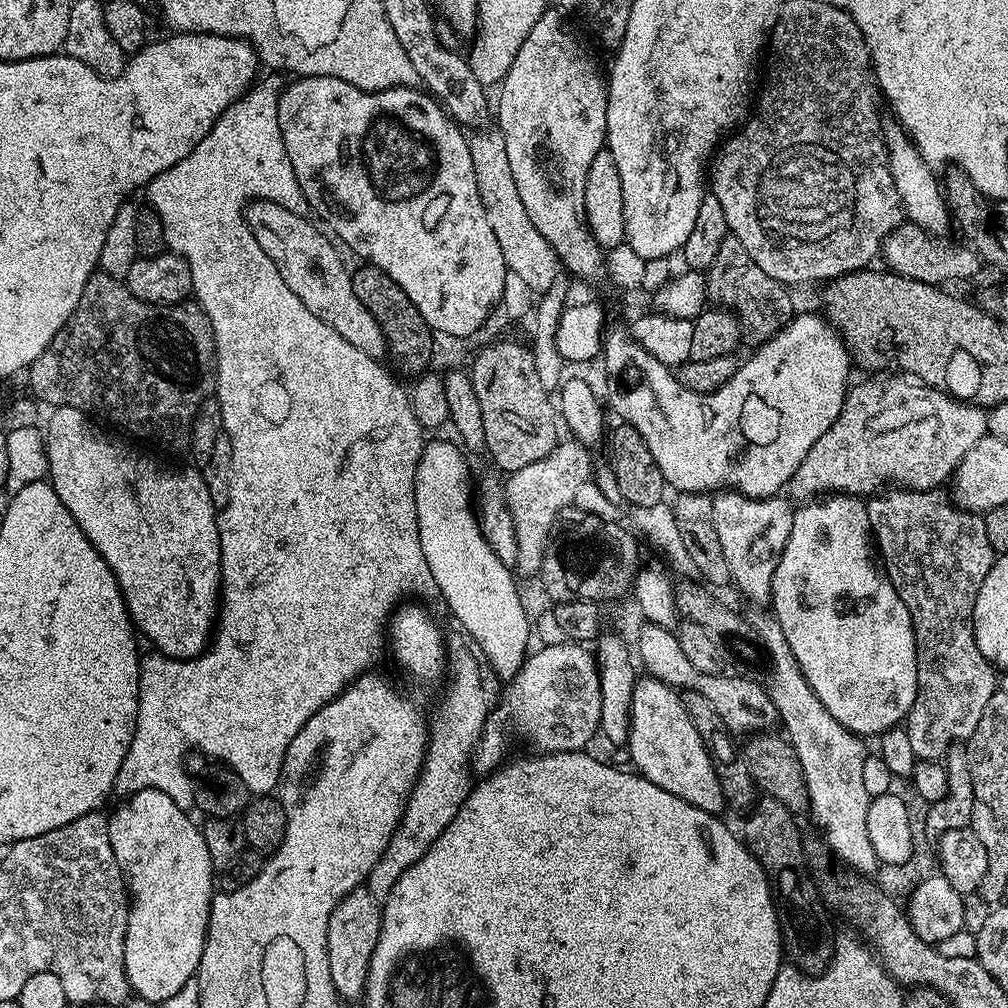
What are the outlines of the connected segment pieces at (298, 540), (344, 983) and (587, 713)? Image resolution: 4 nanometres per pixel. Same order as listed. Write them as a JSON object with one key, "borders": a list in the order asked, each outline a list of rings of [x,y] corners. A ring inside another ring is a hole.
{"borders":[[[[268,75],[272,76],[266,77],[264,81],[261,79],[255,87],[245,92],[240,99],[231,104],[228,109],[226,109],[226,111],[216,119],[216,125],[214,125],[206,134],[206,138],[202,138],[202,142],[198,142],[198,146],[194,146],[194,150],[191,154],[186,158],[182,158],[182,162],[178,162],[170,170],[158,174],[146,186],[148,200],[152,203],[149,204],[151,211],[156,212],[158,218],[162,222],[165,245],[167,245],[171,251],[175,252],[176,255],[184,259],[190,266],[190,278],[192,279],[192,292],[194,293],[195,303],[199,304],[200,309],[208,315],[208,321],[212,327],[212,333],[216,339],[216,387],[214,389],[214,399],[219,402],[220,409],[222,410],[222,422],[224,423],[223,435],[230,437],[230,446],[232,447],[230,498],[228,499],[228,505],[226,505],[225,508],[219,509],[218,519],[216,521],[216,525],[218,526],[218,538],[220,539],[220,595],[222,599],[218,605],[218,623],[214,629],[214,635],[210,641],[210,647],[201,652],[199,656],[194,656],[190,660],[176,660],[172,656],[166,656],[163,654],[151,654],[152,656],[145,655],[143,659],[141,659],[140,697],[138,698],[138,718],[136,719],[136,729],[134,730],[134,738],[130,742],[130,750],[122,762],[122,770],[118,770],[118,778],[116,779],[115,791],[117,793],[121,792],[119,794],[121,797],[127,798],[133,796],[138,790],[153,788],[154,790],[162,790],[162,794],[170,794],[170,798],[174,798],[174,802],[179,806],[179,808],[183,809],[187,809],[189,807],[188,804],[190,804],[190,780],[188,784],[188,776],[184,773],[184,752],[190,751],[191,748],[197,748],[198,751],[205,752],[206,755],[213,756],[214,759],[220,760],[216,762],[219,762],[221,765],[231,768],[236,774],[237,781],[239,781],[239,783],[243,785],[249,793],[275,793],[280,782],[280,771],[284,765],[286,750],[290,746],[290,742],[294,742],[294,734],[298,734],[298,730],[302,730],[302,726],[306,726],[306,722],[310,722],[310,718],[314,714],[318,714],[318,710],[322,710],[322,706],[326,706],[335,698],[335,696],[341,696],[342,693],[344,693],[345,688],[347,688],[352,681],[359,678],[359,676],[365,675],[365,673],[371,669],[368,667],[379,658],[380,647],[382,647],[383,644],[385,647],[386,625],[389,623],[390,617],[392,613],[396,611],[398,605],[401,602],[407,601],[409,598],[415,598],[420,602],[428,602],[424,600],[433,599],[435,601],[438,596],[436,583],[434,582],[434,574],[430,574],[430,566],[426,566],[426,558],[422,555],[422,542],[418,538],[418,514],[416,513],[416,507],[414,506],[414,474],[416,473],[416,463],[419,462],[420,455],[422,454],[422,450],[426,443],[426,432],[414,418],[409,393],[402,385],[395,384],[395,382],[392,381],[391,374],[384,372],[383,366],[380,365],[381,361],[377,359],[377,357],[367,356],[365,352],[358,350],[358,346],[350,346],[350,342],[346,342],[346,338],[342,338],[342,334],[338,334],[330,326],[326,326],[326,322],[322,322],[322,318],[310,314],[310,310],[306,310],[306,306],[302,306],[301,300],[298,299],[298,294],[294,294],[294,290],[290,290],[290,286],[286,286],[282,274],[278,274],[274,262],[270,262],[270,258],[266,258],[262,246],[258,246],[254,234],[248,228],[247,222],[244,221],[244,209],[246,205],[253,198],[261,195],[260,183],[262,183],[267,176],[286,176],[286,178],[292,176],[290,158],[286,154],[286,146],[282,142],[282,130],[280,129],[280,123],[278,122],[278,102],[280,101],[282,83],[280,84],[279,78],[276,77],[279,75]]],[[[366,886],[350,890],[337,902],[336,908],[330,914],[328,923],[328,961],[330,962],[330,978],[336,987],[336,994],[341,1001],[359,1001],[364,995],[364,983],[368,977],[368,963],[374,954],[374,946],[378,946],[380,933],[380,918],[382,915],[381,903],[376,895]]],[[[562,642],[564,644],[548,644],[545,648],[540,648],[531,653],[520,666],[520,672],[507,685],[508,693],[505,694],[504,700],[508,703],[508,712],[514,719],[520,723],[520,728],[537,744],[541,753],[547,754],[550,752],[579,752],[587,749],[588,743],[592,739],[597,738],[600,732],[600,678],[597,668],[597,658],[591,651],[587,652],[588,648],[583,643]]]]}

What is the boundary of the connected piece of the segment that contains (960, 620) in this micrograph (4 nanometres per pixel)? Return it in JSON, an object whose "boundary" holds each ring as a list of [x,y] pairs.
{"boundary":[[[892,486],[867,501],[872,527],[870,535],[878,549],[882,571],[894,586],[898,598],[902,598],[910,610],[914,626],[916,697],[906,717],[911,749],[917,760],[937,762],[943,761],[953,746],[972,739],[986,702],[998,691],[997,669],[993,668],[982,650],[978,650],[978,642],[972,633],[976,595],[986,574],[990,574],[994,559],[990,538],[986,538],[986,522],[983,515],[956,507],[942,493],[940,490],[915,492],[912,488]]]}

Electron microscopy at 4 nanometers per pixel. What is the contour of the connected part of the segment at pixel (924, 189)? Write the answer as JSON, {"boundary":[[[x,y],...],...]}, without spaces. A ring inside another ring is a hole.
{"boundary":[[[892,122],[892,125],[889,123],[884,129],[884,145],[888,151],[890,174],[900,195],[900,204],[904,208],[905,217],[920,228],[925,228],[927,232],[947,233],[948,224],[950,228],[950,209],[944,198],[941,181],[932,173],[935,171],[928,161],[920,157],[912,137],[900,127],[899,123]]]}

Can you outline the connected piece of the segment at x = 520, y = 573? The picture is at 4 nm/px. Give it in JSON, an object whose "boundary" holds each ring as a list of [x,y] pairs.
{"boundary":[[[575,438],[567,439],[561,439],[553,452],[546,454],[546,458],[538,458],[538,462],[522,466],[522,470],[511,473],[503,481],[504,504],[510,510],[510,518],[514,522],[514,538],[518,542],[514,565],[517,577],[539,577],[552,527],[567,509],[564,507],[573,503],[580,485],[593,479],[594,467],[592,468],[592,456],[588,453],[591,452],[589,445],[582,444]]]}

